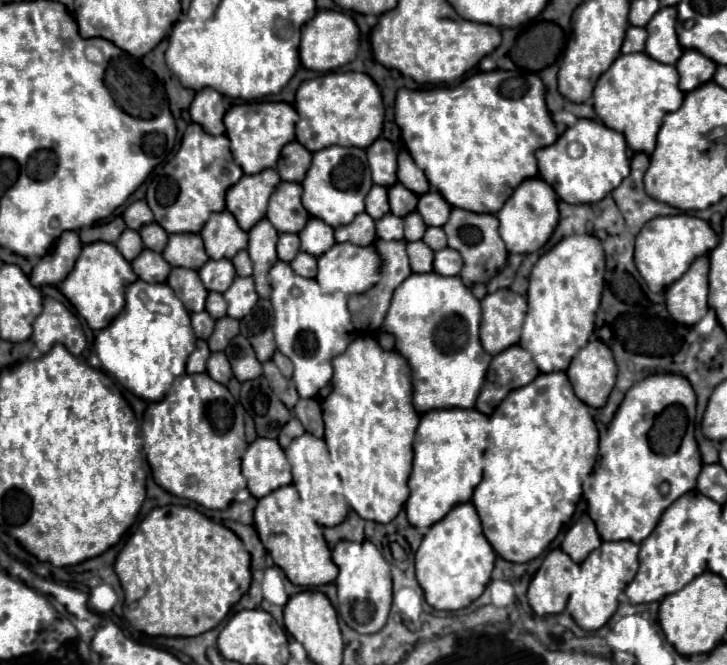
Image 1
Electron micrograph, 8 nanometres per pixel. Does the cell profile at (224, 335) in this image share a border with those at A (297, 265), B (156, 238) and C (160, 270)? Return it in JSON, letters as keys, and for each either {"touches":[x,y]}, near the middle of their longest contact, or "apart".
{"A":"apart","B":"apart","C":"apart"}

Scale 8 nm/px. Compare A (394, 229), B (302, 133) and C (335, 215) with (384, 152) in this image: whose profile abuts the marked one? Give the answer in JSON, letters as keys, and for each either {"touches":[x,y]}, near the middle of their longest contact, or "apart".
{"A":"apart","B":{"touches":[373,142]},"C":{"touches":[368,167]}}

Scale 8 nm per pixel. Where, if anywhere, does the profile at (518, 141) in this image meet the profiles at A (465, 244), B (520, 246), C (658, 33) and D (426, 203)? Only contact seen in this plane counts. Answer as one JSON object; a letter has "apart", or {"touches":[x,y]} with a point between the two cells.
{"A":{"touches":[473,211]},"B":{"touches":[514,190]},"C":"apart","D":{"touches":[443,197]}}

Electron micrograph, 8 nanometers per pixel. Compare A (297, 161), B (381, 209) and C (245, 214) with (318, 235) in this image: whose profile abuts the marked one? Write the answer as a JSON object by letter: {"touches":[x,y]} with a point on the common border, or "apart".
{"A":"apart","B":"apart","C":"apart"}

